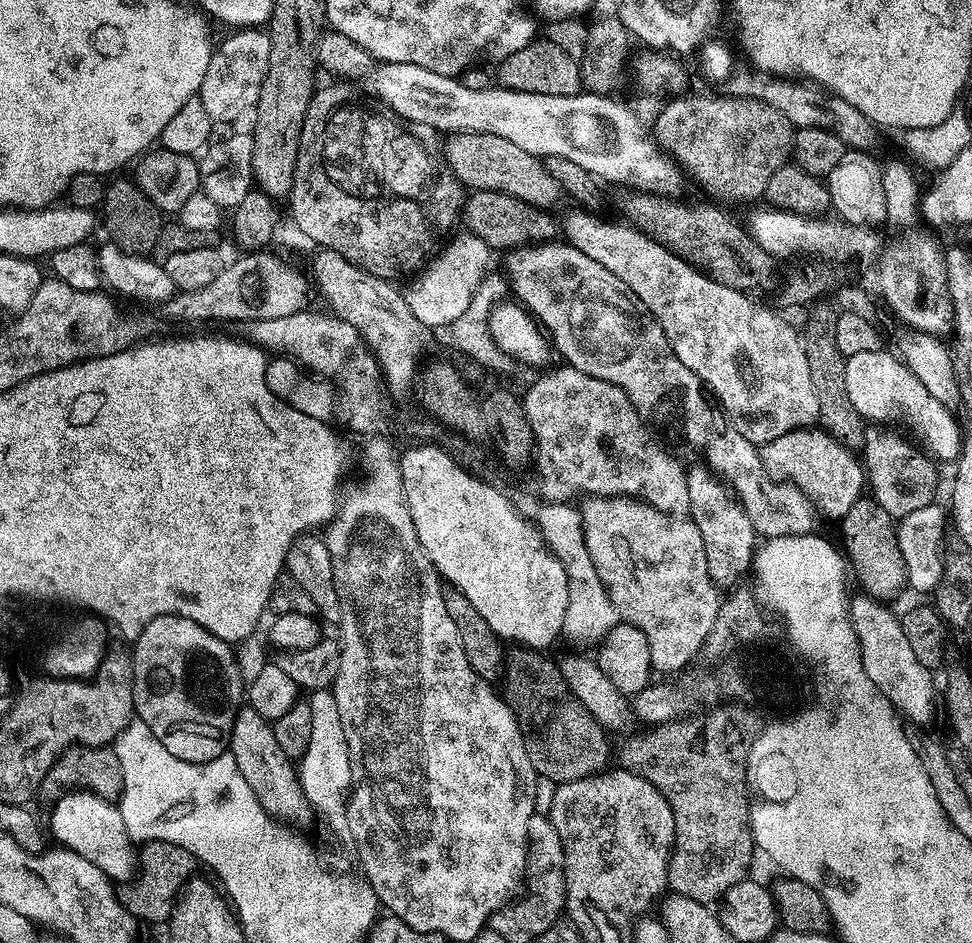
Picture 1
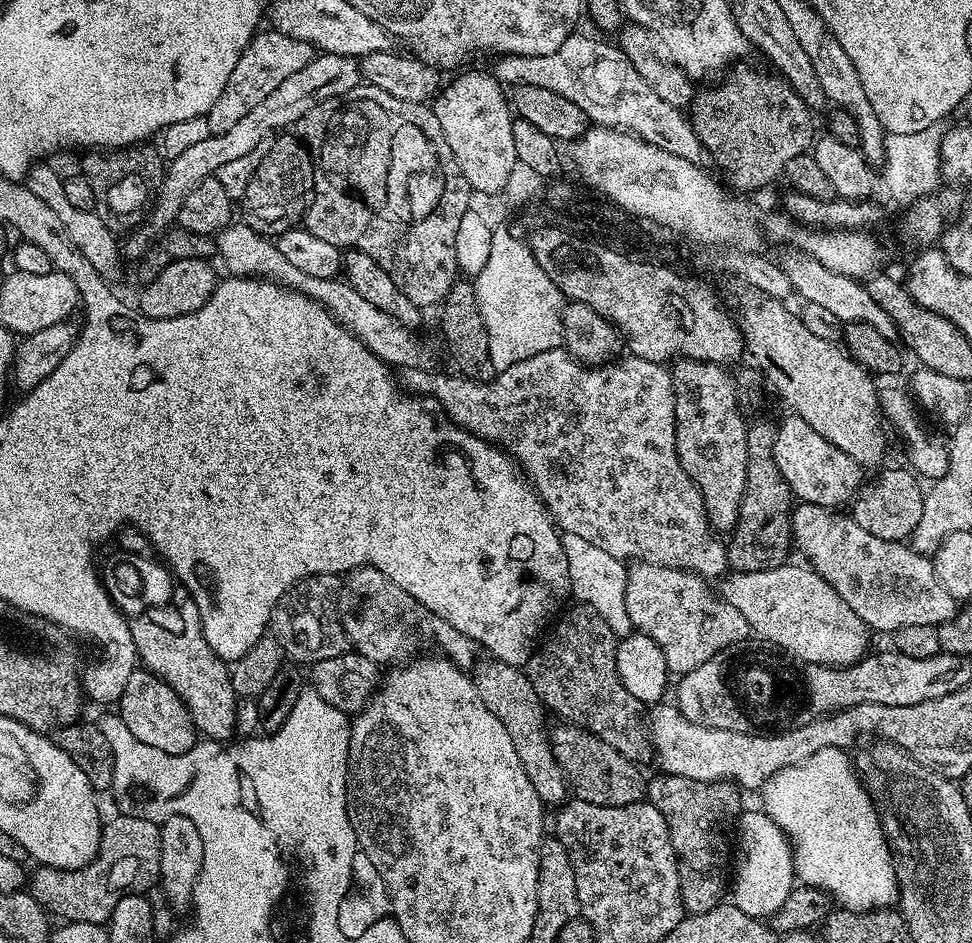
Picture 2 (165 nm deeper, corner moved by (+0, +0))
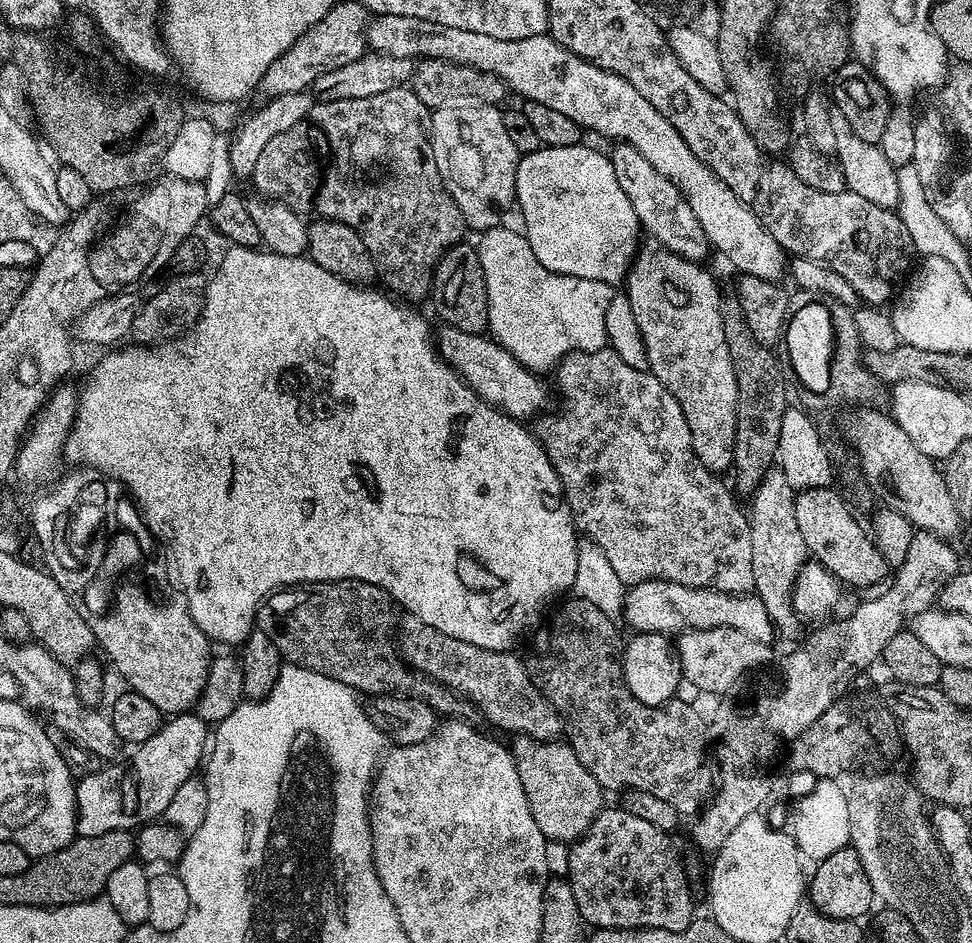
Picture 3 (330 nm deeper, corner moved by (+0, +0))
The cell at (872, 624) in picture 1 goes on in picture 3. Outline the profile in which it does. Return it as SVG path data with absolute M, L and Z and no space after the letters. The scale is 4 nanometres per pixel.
M644 580L631 585L624 598L622 620L632 627L633 633L679 634L688 630L733 628L763 644L773 643L774 625L766 614L766 606L762 606L756 595L720 592L717 588L691 588L669 580Z

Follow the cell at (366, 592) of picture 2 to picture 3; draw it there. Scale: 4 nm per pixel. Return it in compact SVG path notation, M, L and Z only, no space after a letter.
M405 615L398 624L398 651L404 663L429 680L436 680L456 695L464 697L475 706L481 717L485 716L496 728L505 728L508 734L529 736L535 740L559 740L562 736L560 716L554 706L538 690L538 686L530 678L525 661L520 656L512 656L511 651L495 652L482 646L474 646L470 642L462 642L458 638L450 638L450 634L442 634L442 630L434 630L434 626L426 626L422 618Z

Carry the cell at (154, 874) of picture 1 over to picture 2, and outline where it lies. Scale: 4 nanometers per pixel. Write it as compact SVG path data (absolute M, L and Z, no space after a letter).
M124 814L103 825L100 853L91 863L69 872L37 867L37 872L30 876L30 891L45 912L53 917L61 916L61 921L104 926L114 914L114 906L122 894L144 894L159 883L161 854L160 824L142 814Z

